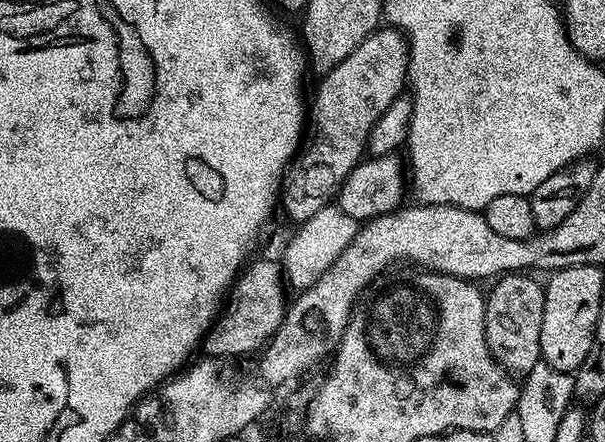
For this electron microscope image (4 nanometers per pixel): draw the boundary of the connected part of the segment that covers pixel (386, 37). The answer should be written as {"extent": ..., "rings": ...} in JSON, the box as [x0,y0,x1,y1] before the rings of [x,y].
{"extent":[280,26,410,222],"rings":[[[382,26],[368,38],[364,38],[364,42],[360,42],[360,46],[356,46],[356,50],[352,50],[352,54],[344,58],[344,62],[331,68],[319,79],[322,81],[314,92],[314,101],[311,99],[308,104],[308,139],[301,145],[300,151],[291,160],[282,178],[280,208],[281,211],[282,208],[286,211],[288,219],[305,222],[312,218],[312,214],[327,207],[329,200],[326,199],[329,196],[331,199],[344,182],[344,178],[348,178],[354,167],[362,163],[372,126],[376,124],[380,114],[384,114],[384,110],[392,106],[397,96],[403,95],[408,84],[409,71],[410,45],[406,43],[405,35],[393,26]]]}

